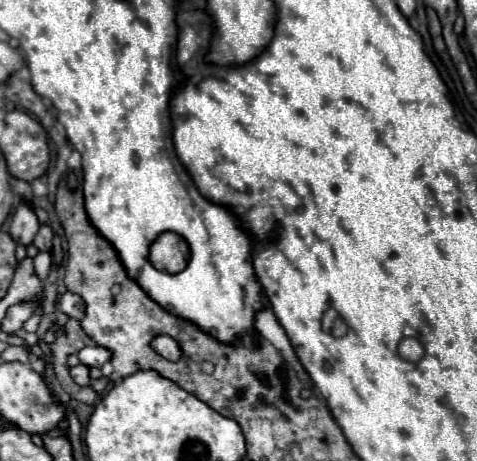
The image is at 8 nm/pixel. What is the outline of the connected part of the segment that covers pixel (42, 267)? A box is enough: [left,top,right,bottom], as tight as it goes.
[35,253,51,281]

